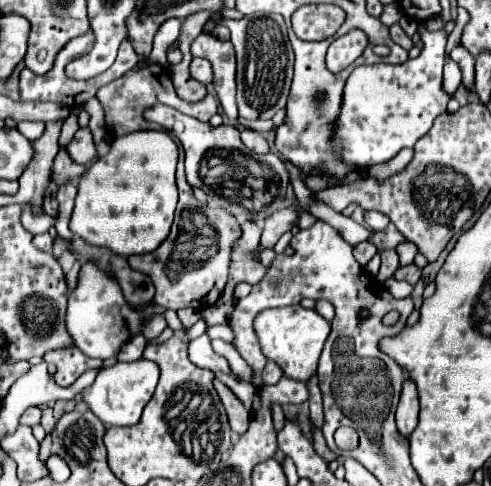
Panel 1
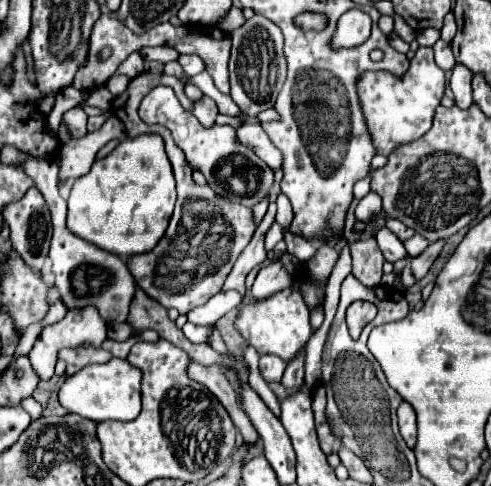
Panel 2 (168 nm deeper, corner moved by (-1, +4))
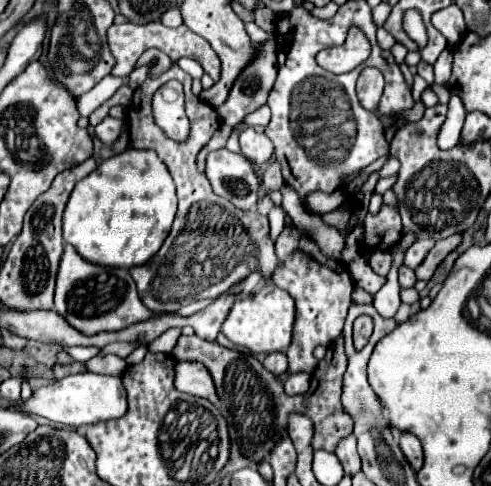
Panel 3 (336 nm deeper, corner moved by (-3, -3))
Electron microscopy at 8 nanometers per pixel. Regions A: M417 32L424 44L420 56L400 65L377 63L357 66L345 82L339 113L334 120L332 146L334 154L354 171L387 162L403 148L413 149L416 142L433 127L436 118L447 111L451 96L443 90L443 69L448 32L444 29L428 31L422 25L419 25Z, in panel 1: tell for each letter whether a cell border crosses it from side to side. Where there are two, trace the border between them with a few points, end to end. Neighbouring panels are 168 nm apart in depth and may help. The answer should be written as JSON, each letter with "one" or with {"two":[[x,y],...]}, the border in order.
{"A":"one"}

